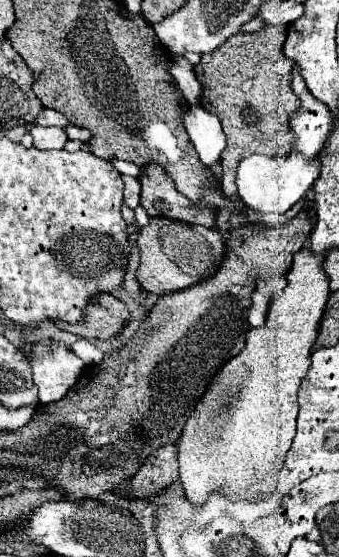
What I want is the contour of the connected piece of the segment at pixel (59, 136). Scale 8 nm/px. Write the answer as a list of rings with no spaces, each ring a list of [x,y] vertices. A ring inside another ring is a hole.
[[[33,126],[31,136],[35,140],[33,146],[39,150],[63,150],[67,142],[67,134],[63,128],[43,128],[43,134],[35,134],[35,126]]]

